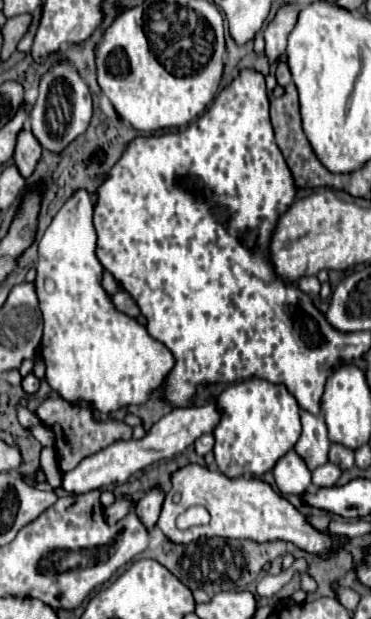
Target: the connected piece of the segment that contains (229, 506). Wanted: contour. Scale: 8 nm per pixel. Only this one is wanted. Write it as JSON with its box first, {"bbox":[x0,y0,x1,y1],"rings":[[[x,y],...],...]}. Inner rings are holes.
{"bbox":[157,465,349,559],"rings":[[[187,465],[185,469],[179,469],[177,473],[173,473],[171,489],[165,495],[165,503],[163,503],[157,527],[163,531],[163,535],[171,543],[191,543],[199,537],[253,539],[257,543],[285,541],[323,559],[331,557],[333,553],[337,553],[349,543],[349,539],[343,535],[327,535],[327,533],[317,531],[301,511],[297,511],[287,499],[275,493],[265,481],[259,481],[253,477],[229,479],[223,473],[201,467],[201,465]],[[191,505],[207,507],[207,511],[211,513],[209,525],[177,529],[175,525],[177,517],[185,513]]]}

